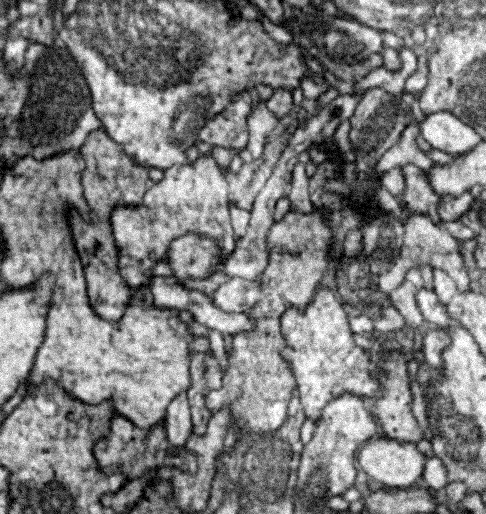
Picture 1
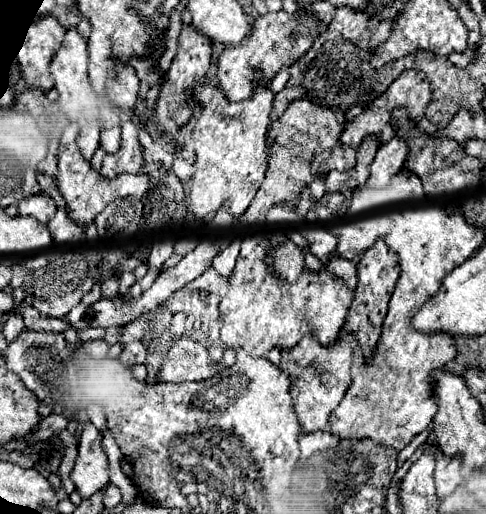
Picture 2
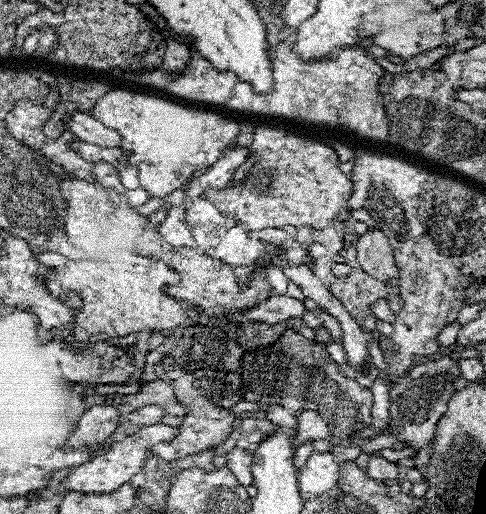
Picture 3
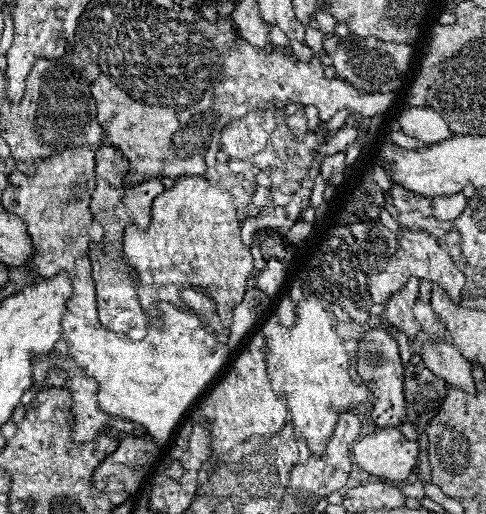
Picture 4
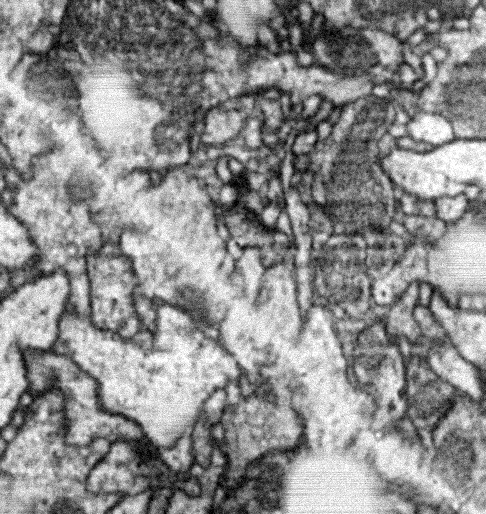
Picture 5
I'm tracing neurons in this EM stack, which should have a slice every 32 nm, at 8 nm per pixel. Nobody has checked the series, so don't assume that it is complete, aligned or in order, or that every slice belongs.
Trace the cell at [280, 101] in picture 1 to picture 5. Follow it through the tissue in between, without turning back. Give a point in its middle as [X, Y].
[271, 110]

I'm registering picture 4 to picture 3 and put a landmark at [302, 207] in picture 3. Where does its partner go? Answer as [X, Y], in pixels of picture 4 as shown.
[221, 219]

